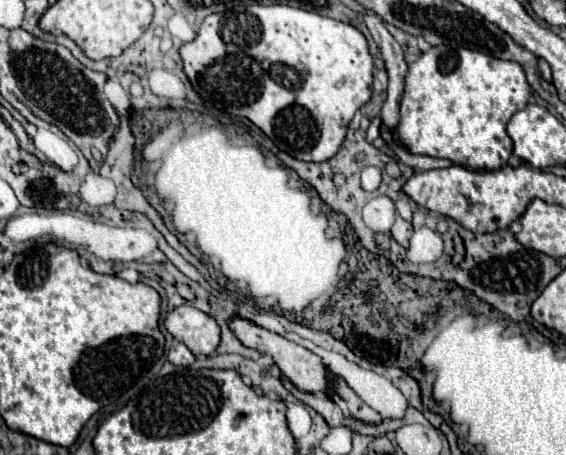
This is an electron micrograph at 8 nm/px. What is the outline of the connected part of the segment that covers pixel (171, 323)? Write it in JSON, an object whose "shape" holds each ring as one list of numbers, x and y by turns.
{"shape":[[180,305,172,309,164,321,164,327,194,355,210,355,220,343,220,329,216,321,190,305]]}

